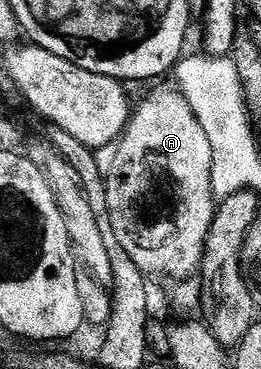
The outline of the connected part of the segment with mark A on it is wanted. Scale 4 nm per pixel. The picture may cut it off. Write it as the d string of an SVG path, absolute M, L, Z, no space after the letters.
M174 87L154 89L139 105L137 102L130 124L126 126L114 151L105 181L112 228L121 246L145 275L159 273L169 279L186 279L197 274L216 208L212 187L214 156L208 135L204 135L192 107L181 92Z

